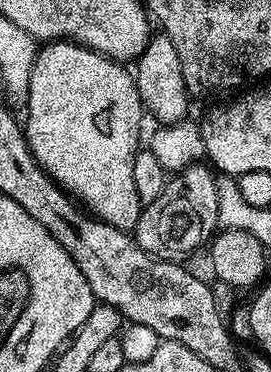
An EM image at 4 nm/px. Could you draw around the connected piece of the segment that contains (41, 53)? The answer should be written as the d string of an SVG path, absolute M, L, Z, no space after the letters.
M67 40L45 43L37 51L32 67L26 97L28 121L25 119L22 127L33 158L47 176L97 220L104 220L118 230L131 233L142 211L138 190L134 186L134 158L142 144L140 123L146 120L146 113L133 73L124 68L127 67L123 63L92 52L81 44Z

